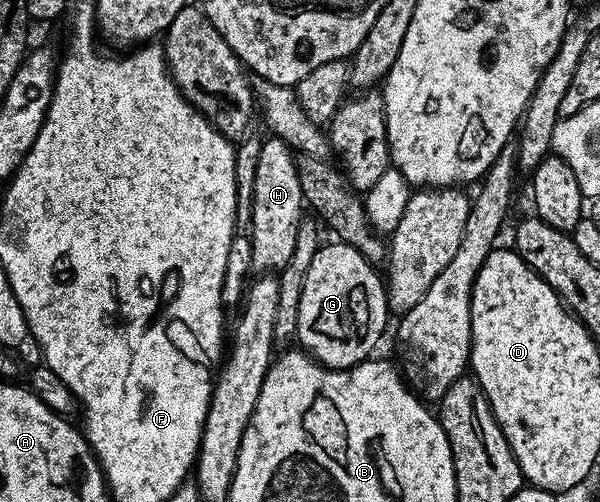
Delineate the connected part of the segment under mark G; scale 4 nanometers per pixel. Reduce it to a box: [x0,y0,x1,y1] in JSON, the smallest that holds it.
[297,241,387,370]

